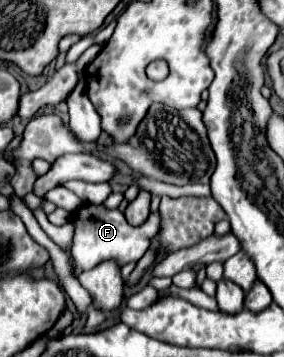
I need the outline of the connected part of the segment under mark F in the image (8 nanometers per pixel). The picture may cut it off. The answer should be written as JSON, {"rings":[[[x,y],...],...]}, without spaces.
{"rings":[[[83,204],[73,216],[73,220],[77,230],[71,246],[71,256],[77,272],[93,270],[95,266],[99,266],[99,262],[105,262],[105,260],[113,260],[117,266],[137,262],[147,252],[151,240],[159,232],[159,214],[151,214],[145,224],[135,228],[125,220],[123,212],[105,210],[103,206],[95,206],[95,204]]]}

